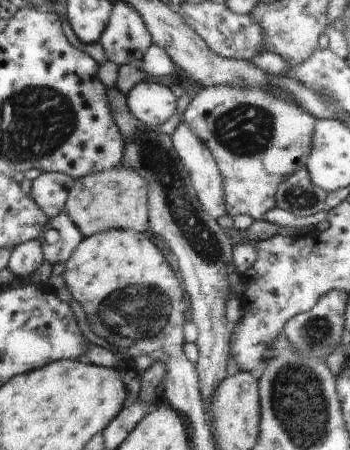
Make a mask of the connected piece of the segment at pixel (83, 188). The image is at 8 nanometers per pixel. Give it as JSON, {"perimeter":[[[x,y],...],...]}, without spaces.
{"perimeter":[[[123,165],[117,166],[75,179],[70,187],[64,211],[84,238],[112,229],[147,232],[149,231],[147,190],[147,184],[136,171]]]}

